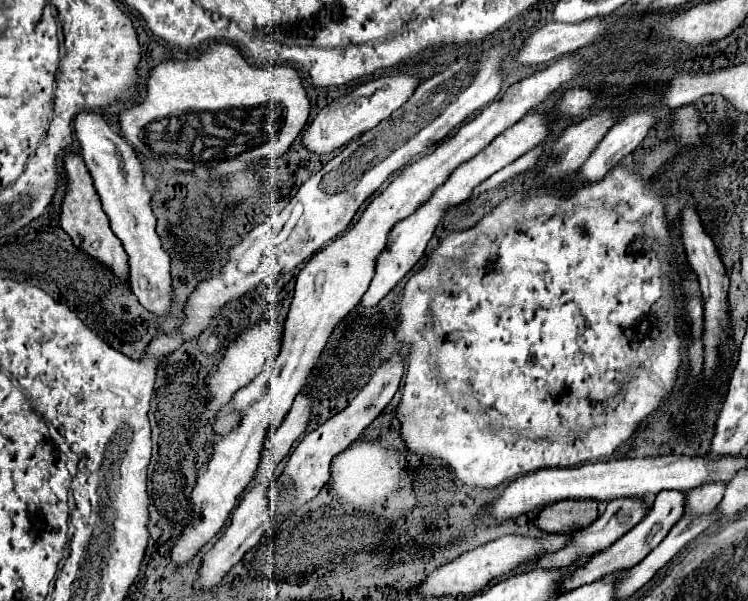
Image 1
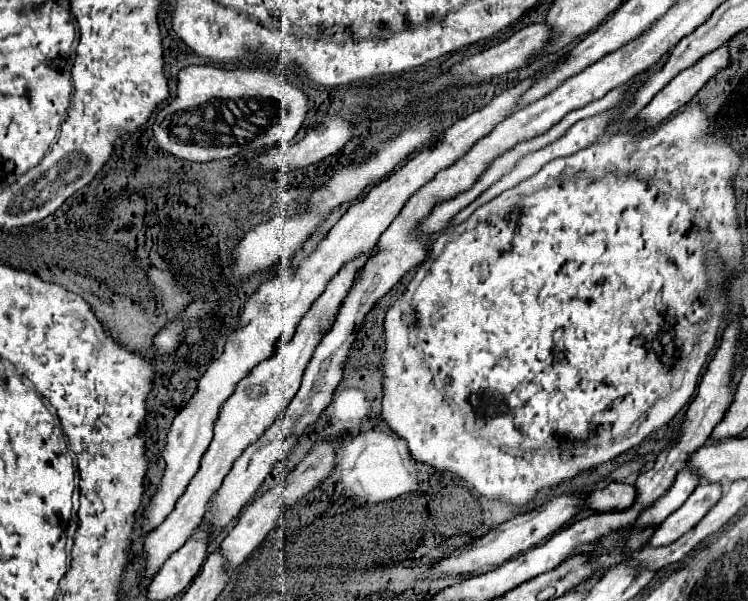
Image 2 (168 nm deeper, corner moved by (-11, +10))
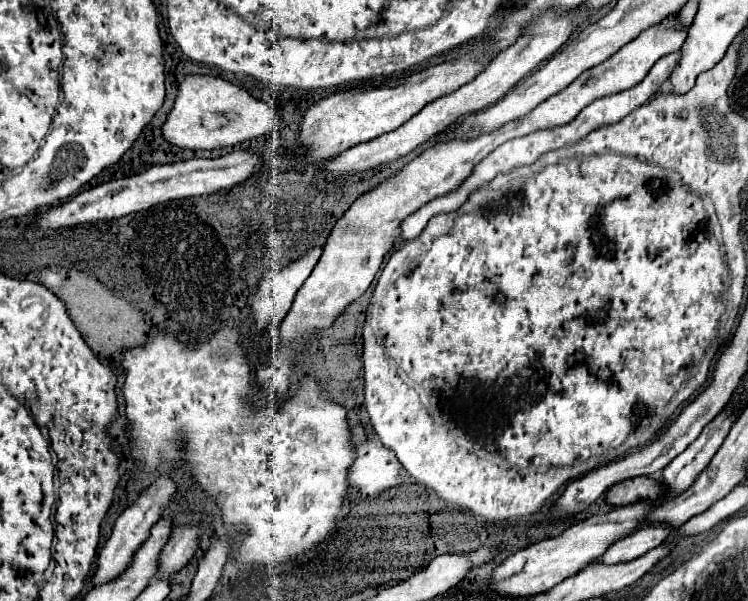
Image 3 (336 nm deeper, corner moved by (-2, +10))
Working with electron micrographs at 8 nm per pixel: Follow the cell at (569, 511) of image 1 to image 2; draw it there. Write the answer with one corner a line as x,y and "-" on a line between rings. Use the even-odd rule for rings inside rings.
610,482
588,496
588,508
596,512
622,512
636,500
636,488
624,482

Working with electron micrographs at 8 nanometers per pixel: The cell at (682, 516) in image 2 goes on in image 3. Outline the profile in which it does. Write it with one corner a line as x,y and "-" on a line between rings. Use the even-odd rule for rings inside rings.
647,524
641,526
639,530
635,530
631,534
631,538
623,538
619,542
615,542
601,558
597,558
597,562
629,562
635,560
639,556
643,556
647,550
659,546
665,542
665,538
671,534
671,526
669,524

